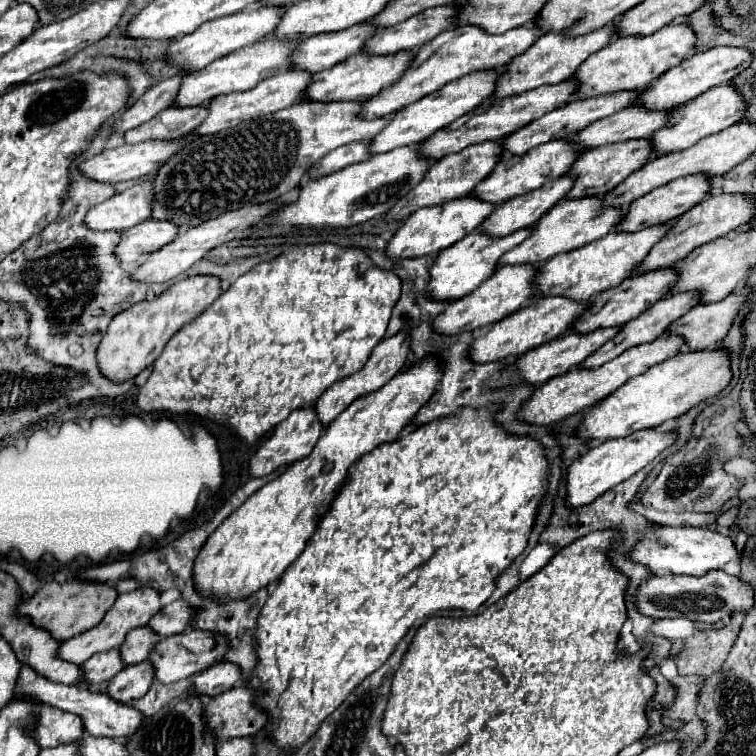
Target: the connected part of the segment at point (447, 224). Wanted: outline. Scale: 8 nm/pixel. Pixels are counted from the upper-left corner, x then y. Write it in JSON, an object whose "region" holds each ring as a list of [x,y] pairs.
{"region":[[[469,194],[465,198],[455,198],[455,200],[443,202],[437,206],[421,208],[421,210],[413,212],[407,218],[407,222],[395,232],[395,236],[391,238],[391,242],[387,246],[387,254],[391,258],[397,258],[397,256],[417,258],[417,256],[437,254],[437,252],[453,246],[455,242],[459,242],[461,238],[465,238],[473,230],[477,230],[495,208],[497,206],[493,206],[489,202],[481,202],[479,198],[473,198],[473,194]]]}

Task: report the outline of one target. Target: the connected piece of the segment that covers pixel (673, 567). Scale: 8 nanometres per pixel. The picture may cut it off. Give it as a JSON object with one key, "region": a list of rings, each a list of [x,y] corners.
{"region":[[[659,526],[655,534],[647,534],[641,544],[633,550],[631,558],[635,562],[645,564],[653,574],[657,572],[671,572],[671,574],[691,574],[691,576],[703,576],[711,570],[723,570],[725,564],[737,560],[741,562],[743,554],[735,548],[733,540],[725,534],[719,534],[715,530],[703,530],[703,528],[675,528],[675,526]]]}

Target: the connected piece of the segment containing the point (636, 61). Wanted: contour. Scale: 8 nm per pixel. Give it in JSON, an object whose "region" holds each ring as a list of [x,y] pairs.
{"region":[[[685,22],[667,24],[649,36],[623,36],[617,40],[613,38],[609,46],[601,48],[597,54],[591,54],[577,70],[575,80],[581,82],[577,98],[591,98],[619,90],[641,90],[643,86],[653,84],[655,78],[665,74],[665,70],[671,70],[673,66],[677,66],[677,62],[691,56],[695,52],[695,44],[697,32]]]}

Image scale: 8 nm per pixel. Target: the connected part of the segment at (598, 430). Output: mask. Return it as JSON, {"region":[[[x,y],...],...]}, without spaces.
{"region":[[[725,348],[679,352],[677,356],[659,362],[639,378],[631,378],[613,396],[601,400],[589,414],[585,414],[577,434],[591,440],[623,438],[635,430],[655,428],[667,420],[683,416],[687,410],[699,406],[703,400],[723,392],[733,380],[731,352]]]}

